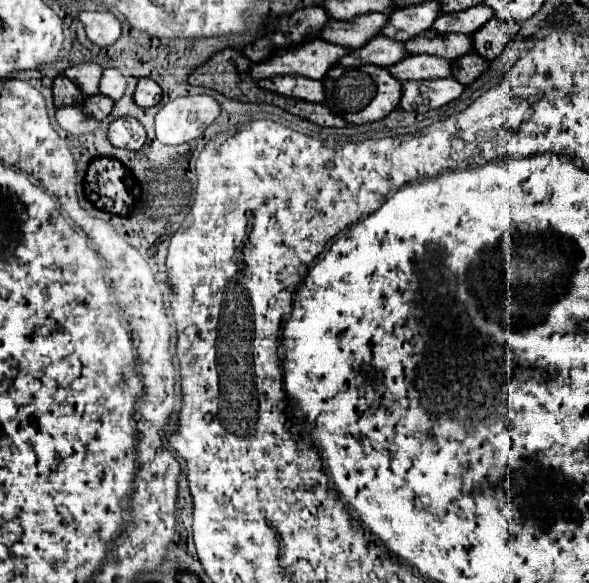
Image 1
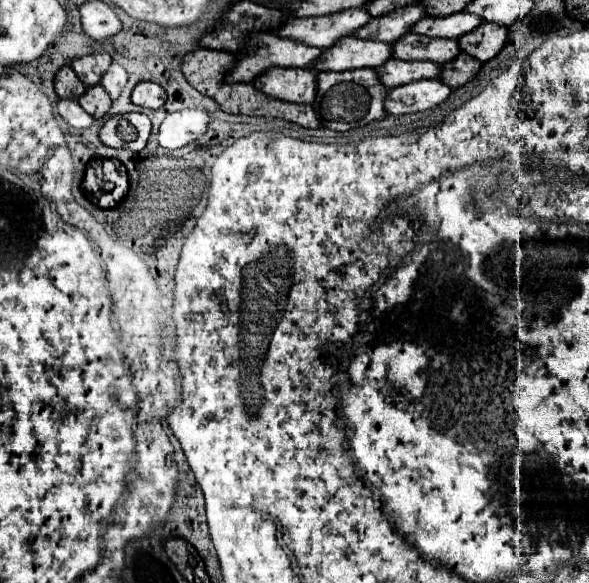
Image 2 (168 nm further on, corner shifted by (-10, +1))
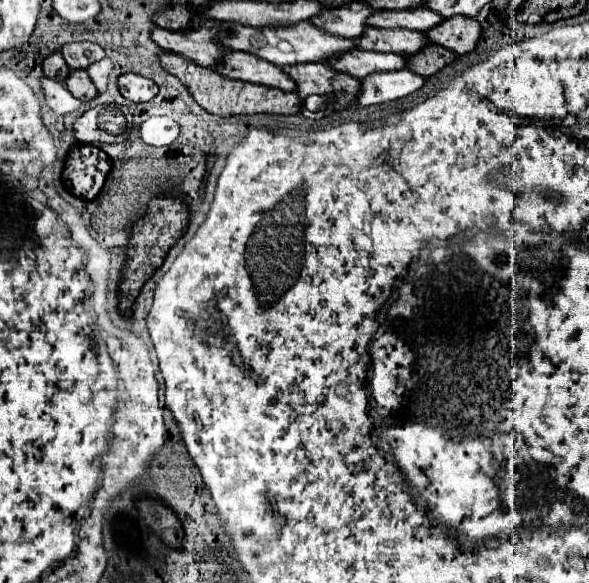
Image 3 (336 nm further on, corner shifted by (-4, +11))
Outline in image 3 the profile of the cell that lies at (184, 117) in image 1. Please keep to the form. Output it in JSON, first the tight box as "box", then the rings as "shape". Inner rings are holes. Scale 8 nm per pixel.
{"box":[140,117,180,147],"shape":[[[150,117],[140,125],[140,139],[152,147],[166,147],[180,135],[178,125],[168,117]]]}

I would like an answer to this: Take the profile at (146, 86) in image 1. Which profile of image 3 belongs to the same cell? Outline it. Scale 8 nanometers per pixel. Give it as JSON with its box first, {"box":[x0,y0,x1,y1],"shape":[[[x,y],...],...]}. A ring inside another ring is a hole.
{"box":[118,73,158,101],"shape":[[[126,73],[118,77],[118,89],[120,93],[130,99],[130,101],[150,101],[156,93],[158,87],[152,79],[146,79],[144,75],[136,75],[136,73]]]}

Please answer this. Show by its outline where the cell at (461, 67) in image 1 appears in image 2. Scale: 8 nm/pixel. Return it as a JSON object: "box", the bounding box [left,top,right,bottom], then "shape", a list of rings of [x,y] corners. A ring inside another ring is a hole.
{"box":[440,53,482,89],"shape":[[[460,53],[452,63],[444,65],[440,81],[448,83],[454,89],[462,87],[462,85],[466,85],[468,81],[472,81],[478,75],[480,67],[482,67],[482,63],[478,59],[466,55],[466,53]]]}

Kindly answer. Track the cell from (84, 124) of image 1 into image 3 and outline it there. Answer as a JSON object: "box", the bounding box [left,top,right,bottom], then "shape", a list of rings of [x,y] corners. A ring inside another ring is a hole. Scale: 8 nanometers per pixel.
{"box":[42,77,82,115],"shape":[[[42,77],[42,89],[44,89],[44,97],[46,97],[48,107],[52,111],[56,111],[58,115],[72,113],[82,105],[76,97],[72,97],[72,93],[66,89],[64,83],[58,83],[54,79]]]}

